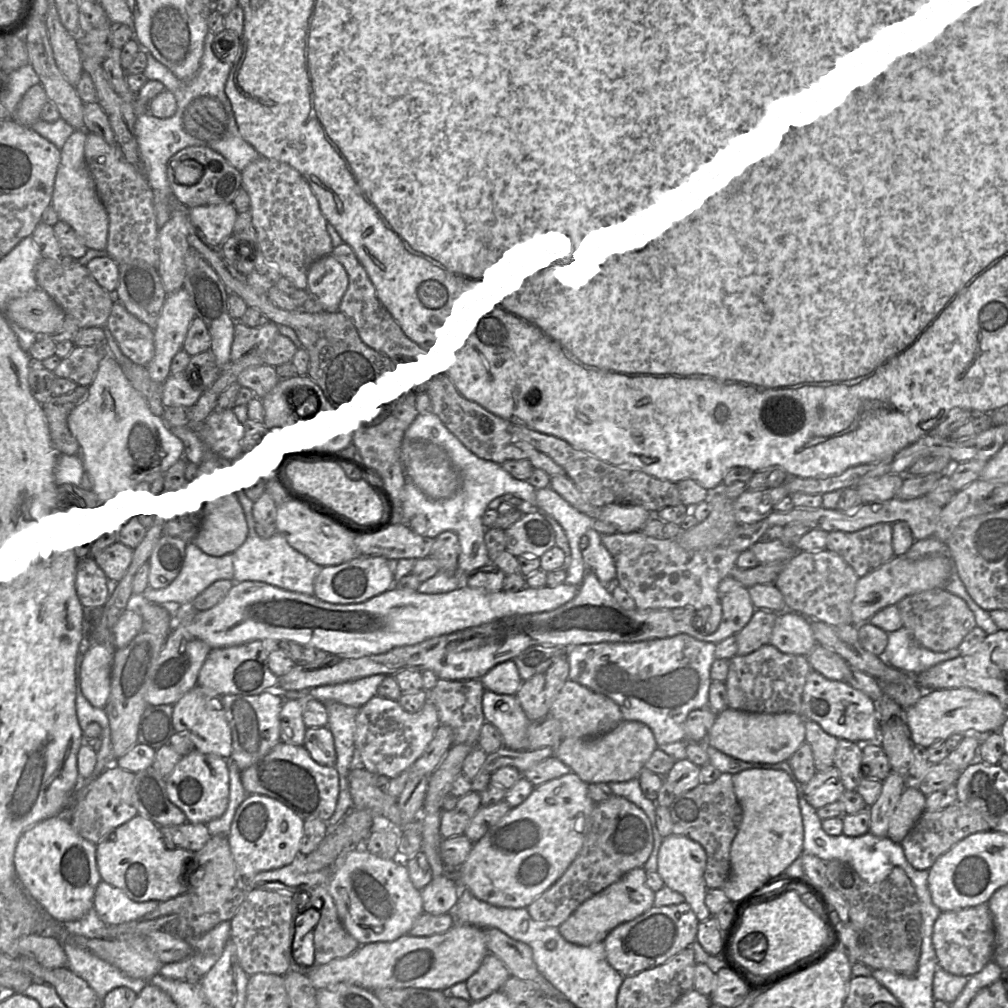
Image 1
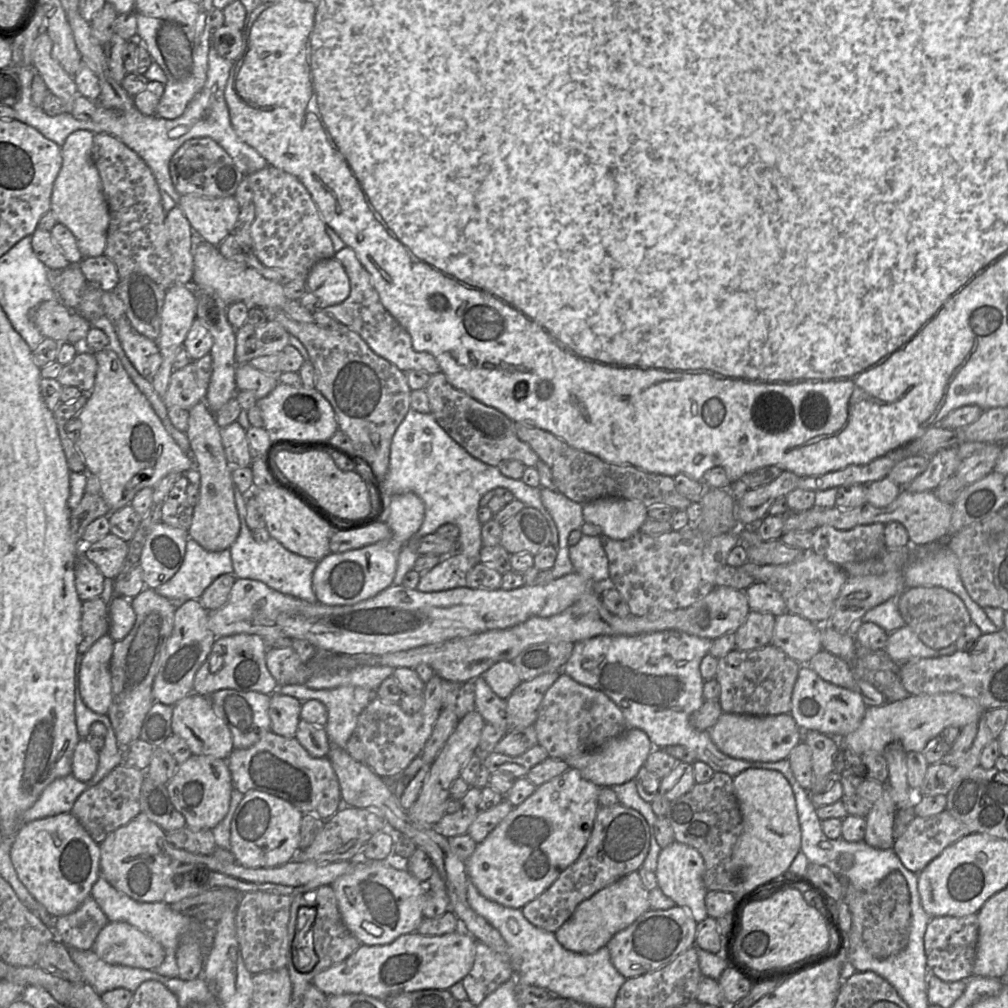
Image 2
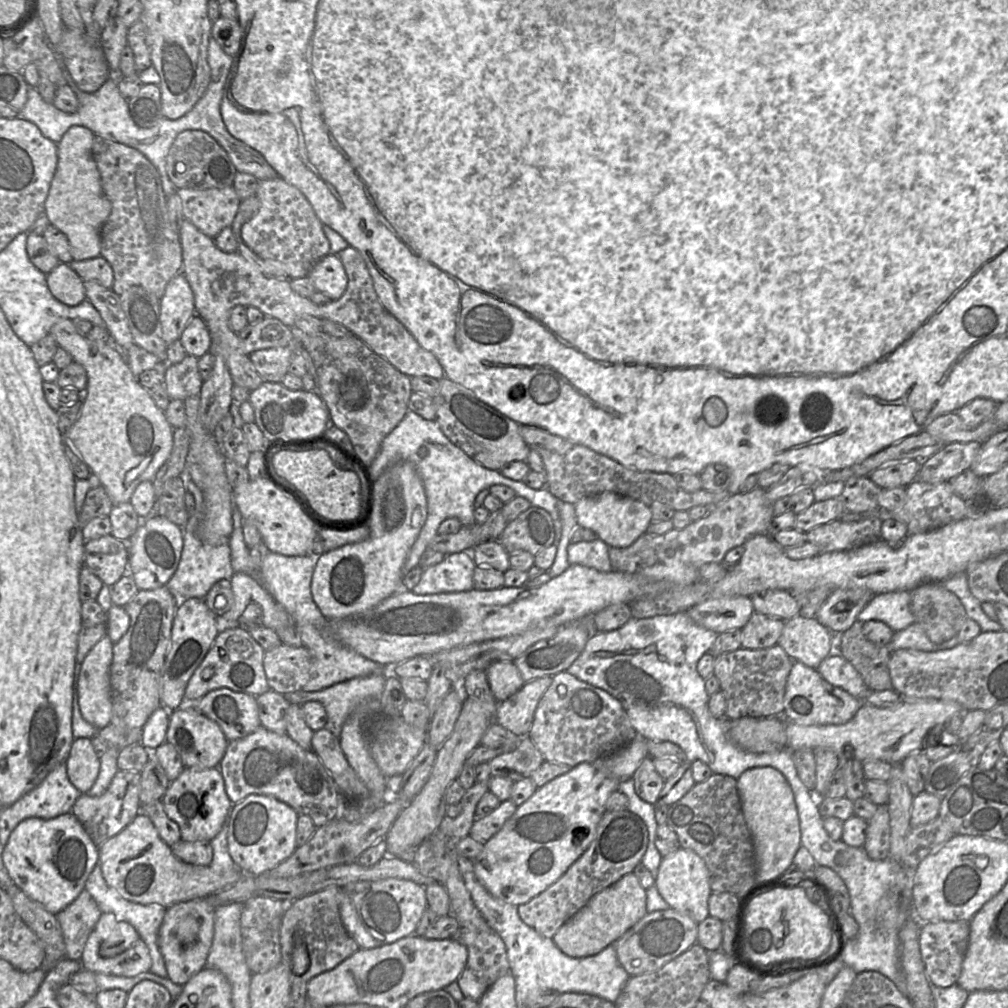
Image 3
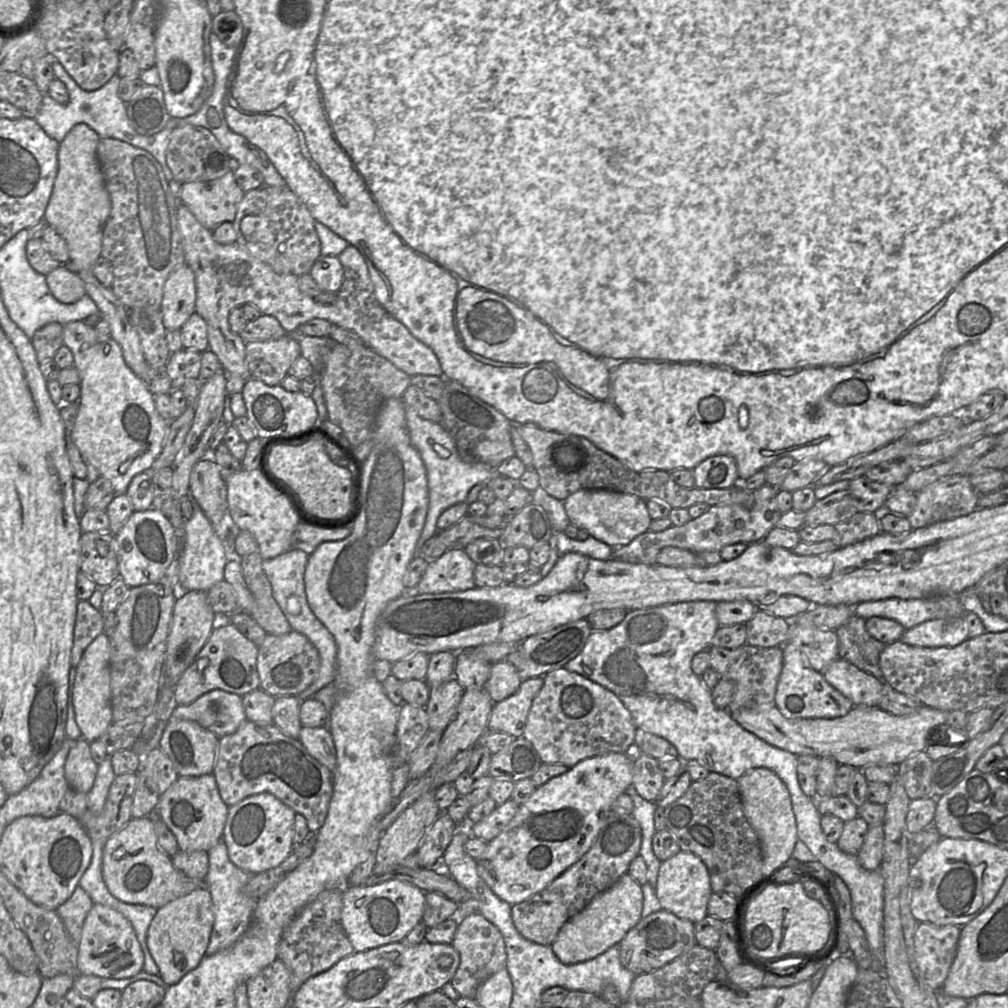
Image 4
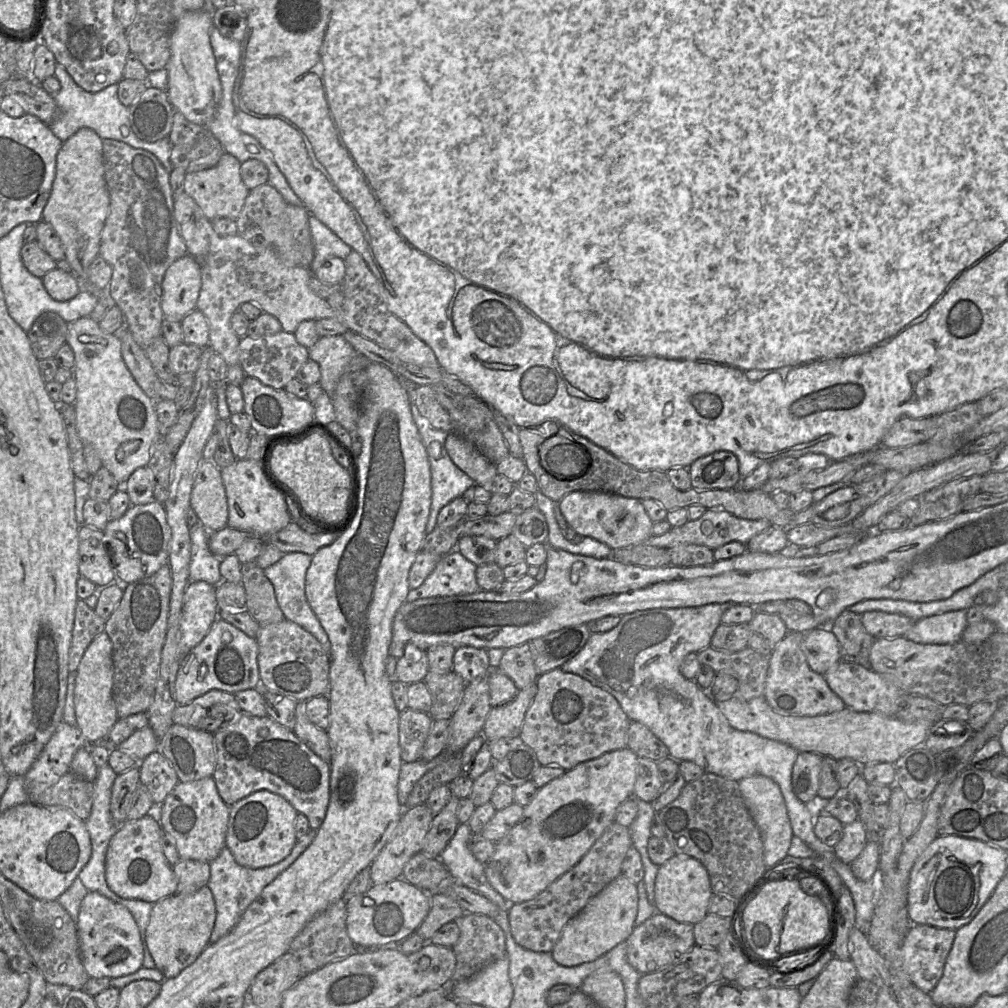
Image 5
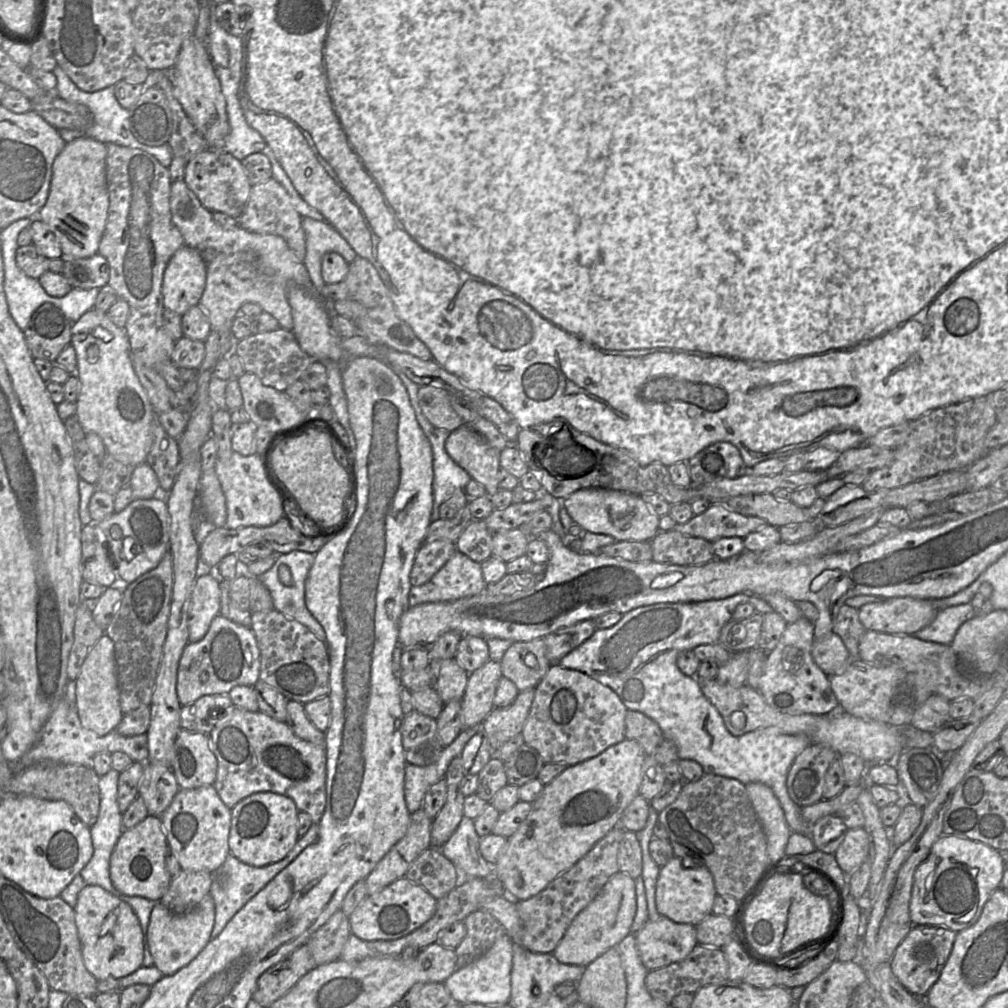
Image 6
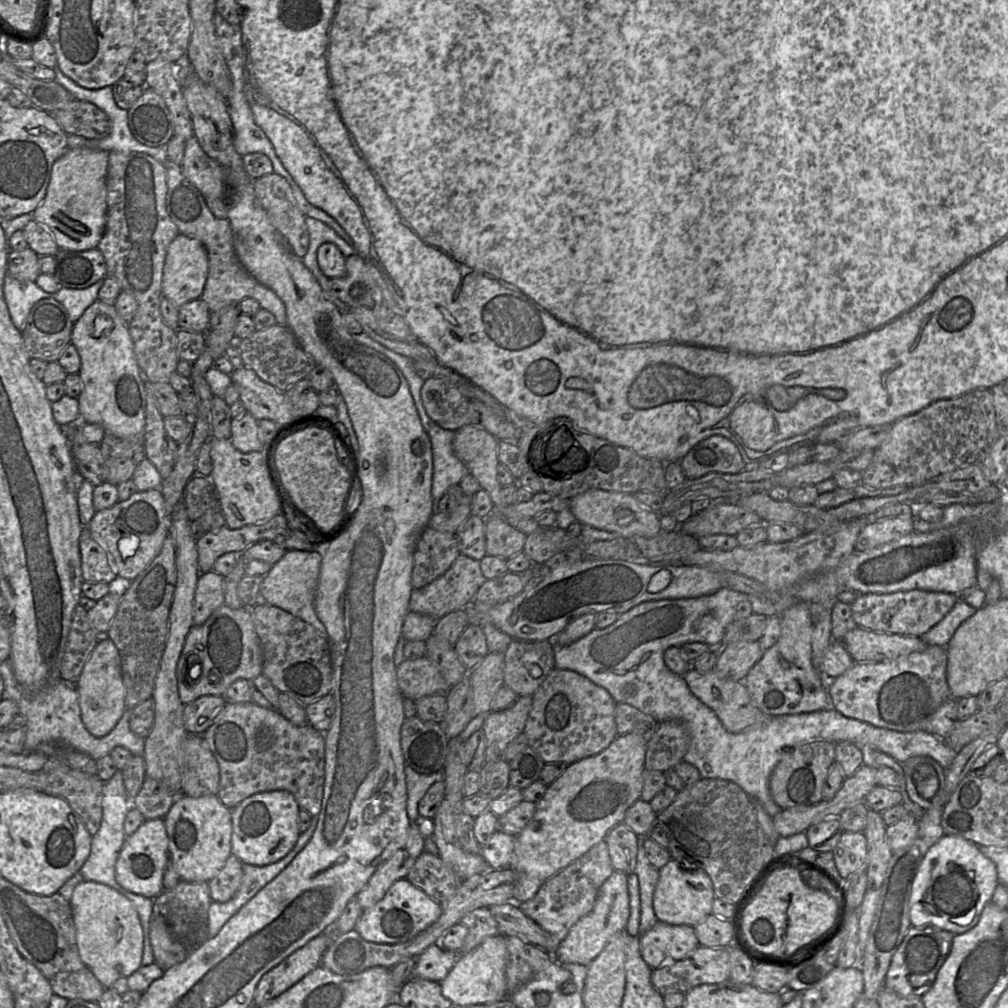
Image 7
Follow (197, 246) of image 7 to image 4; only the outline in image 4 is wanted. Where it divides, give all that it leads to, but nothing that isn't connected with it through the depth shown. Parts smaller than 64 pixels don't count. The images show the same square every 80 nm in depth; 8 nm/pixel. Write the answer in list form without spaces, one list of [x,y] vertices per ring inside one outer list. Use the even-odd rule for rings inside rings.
[[[183,264],[171,272],[163,287],[160,310],[165,329],[180,330],[196,312],[196,299],[194,272],[187,264]]]

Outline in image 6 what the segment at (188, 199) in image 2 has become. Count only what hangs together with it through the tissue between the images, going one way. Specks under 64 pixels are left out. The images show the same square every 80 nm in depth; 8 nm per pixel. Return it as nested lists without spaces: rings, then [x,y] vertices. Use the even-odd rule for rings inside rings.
[[[208,149],[187,161],[184,181],[206,209],[211,212],[223,212],[233,218],[238,218],[242,214],[252,187],[241,161],[225,150]]]

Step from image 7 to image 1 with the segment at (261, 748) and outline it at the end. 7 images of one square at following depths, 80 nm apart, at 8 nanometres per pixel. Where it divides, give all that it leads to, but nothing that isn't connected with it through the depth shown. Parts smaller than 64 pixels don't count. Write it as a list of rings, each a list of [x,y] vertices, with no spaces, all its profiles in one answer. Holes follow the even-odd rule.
[[[279,742],[259,762],[241,771],[240,777],[248,794],[272,797],[289,807],[303,820],[318,818],[327,821],[336,809],[340,790],[336,766],[317,763],[303,745]]]

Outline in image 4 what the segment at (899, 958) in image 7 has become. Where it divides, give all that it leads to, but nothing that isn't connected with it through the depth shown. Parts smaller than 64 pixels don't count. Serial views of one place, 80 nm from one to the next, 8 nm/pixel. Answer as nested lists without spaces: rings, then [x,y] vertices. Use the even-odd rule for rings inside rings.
[[[918,923],[914,934],[915,962],[925,983],[940,991],[956,957],[961,927]]]

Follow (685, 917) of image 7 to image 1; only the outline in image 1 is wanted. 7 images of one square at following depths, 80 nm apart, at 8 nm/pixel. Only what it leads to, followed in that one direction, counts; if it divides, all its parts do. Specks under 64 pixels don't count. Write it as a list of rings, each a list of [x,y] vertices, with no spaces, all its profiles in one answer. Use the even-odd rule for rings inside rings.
[[[670,834],[663,838],[657,857],[657,873],[662,878],[664,885],[682,894],[699,922],[711,917],[705,904],[707,887],[704,880],[707,856],[704,848],[696,841],[682,836]]]

